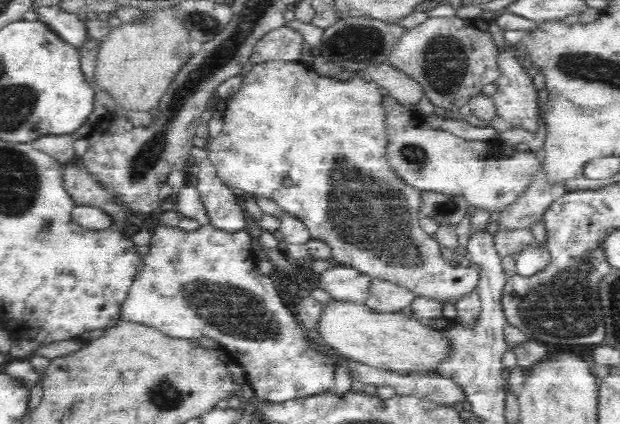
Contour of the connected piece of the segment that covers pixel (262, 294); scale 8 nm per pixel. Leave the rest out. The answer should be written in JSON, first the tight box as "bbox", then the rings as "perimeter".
{"bbox":[119,223,338,404],"perimeter":[[[210,223],[206,226],[199,226],[193,231],[185,231],[179,226],[162,225],[157,226],[151,231],[151,239],[149,252],[139,257],[139,267],[135,269],[135,275],[131,279],[131,285],[127,289],[127,295],[123,297],[123,303],[120,303],[119,317],[126,322],[143,324],[144,326],[154,327],[163,331],[165,335],[171,335],[175,339],[199,339],[200,337],[211,337],[220,344],[228,356],[237,360],[246,372],[247,383],[253,388],[254,400],[257,403],[267,402],[270,404],[283,404],[286,402],[294,402],[297,399],[309,399],[317,397],[317,395],[329,395],[331,391],[335,391],[335,383],[338,382],[337,367],[334,361],[322,355],[321,352],[313,346],[309,338],[303,336],[302,326],[296,322],[294,312],[291,312],[282,302],[277,289],[273,284],[271,275],[260,274],[255,268],[256,256],[254,255],[254,245],[256,239],[246,230],[239,230],[235,233],[229,233],[222,229],[213,227]]]}

